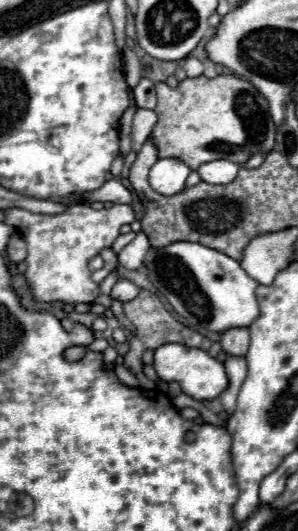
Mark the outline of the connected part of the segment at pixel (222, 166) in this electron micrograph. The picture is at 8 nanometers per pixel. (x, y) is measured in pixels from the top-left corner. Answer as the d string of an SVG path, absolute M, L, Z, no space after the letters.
M218 159L218 161L210 161L210 163L200 165L196 171L198 171L200 179L206 181L206 183L228 185L236 179L236 175L240 171L240 165L236 165L232 161L226 161L226 159Z

